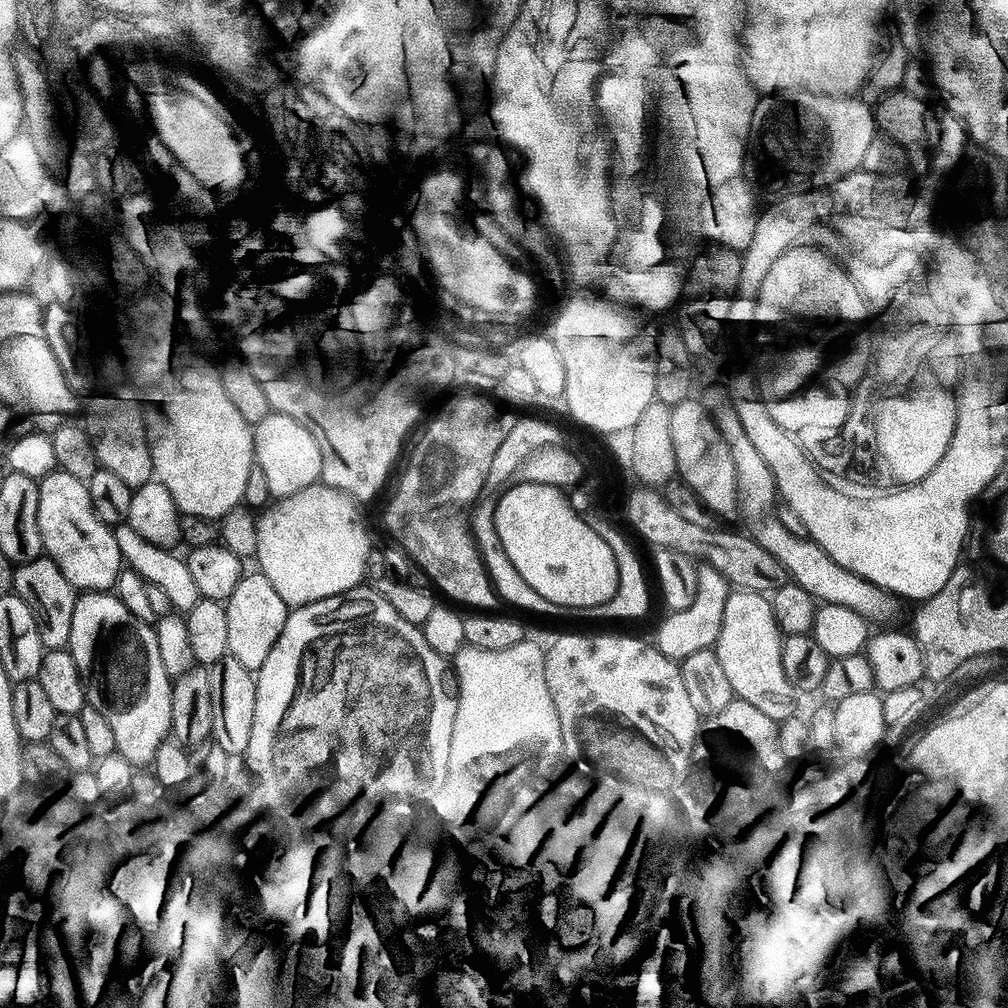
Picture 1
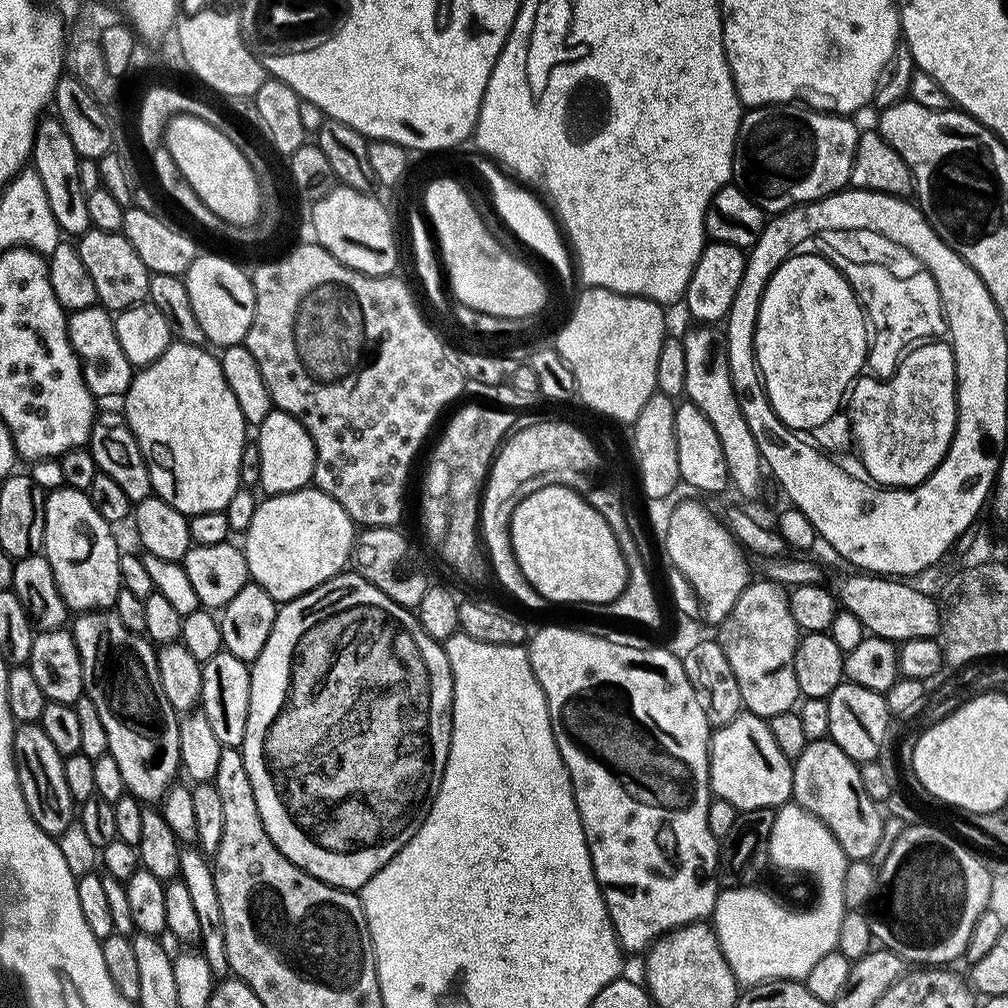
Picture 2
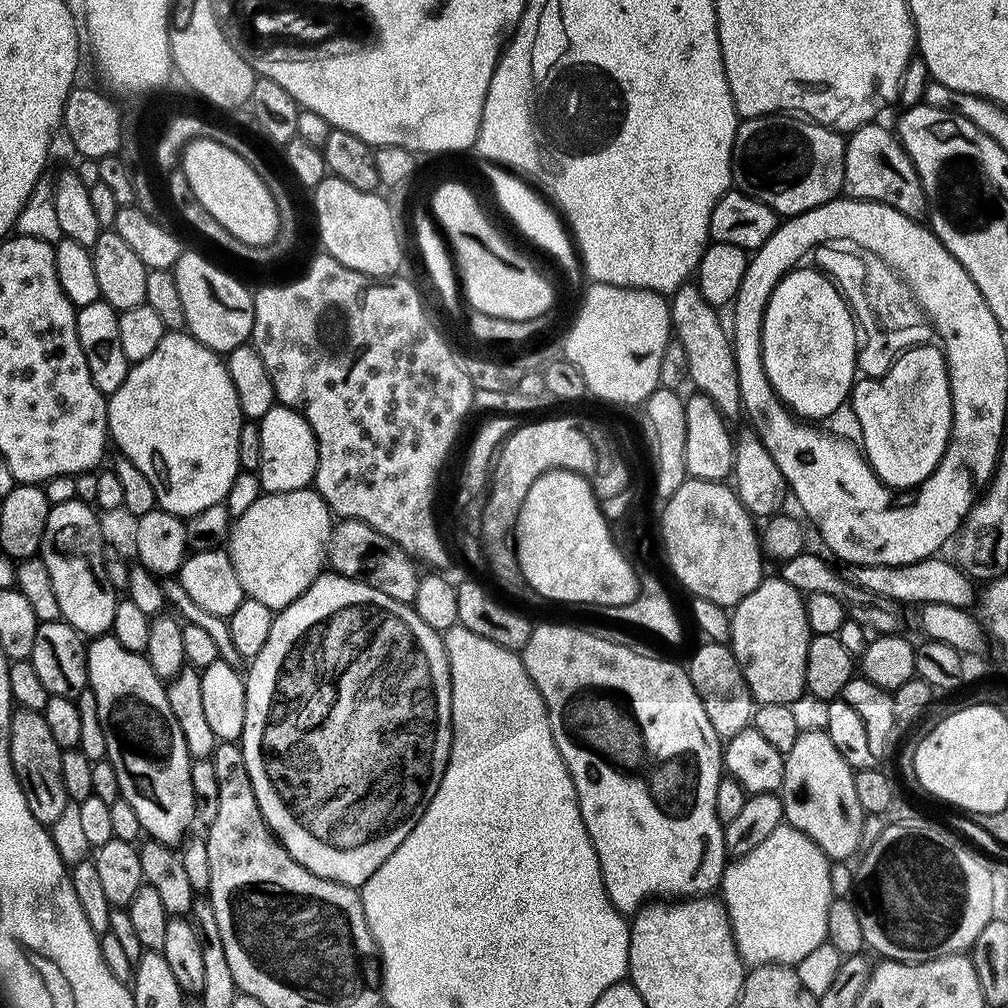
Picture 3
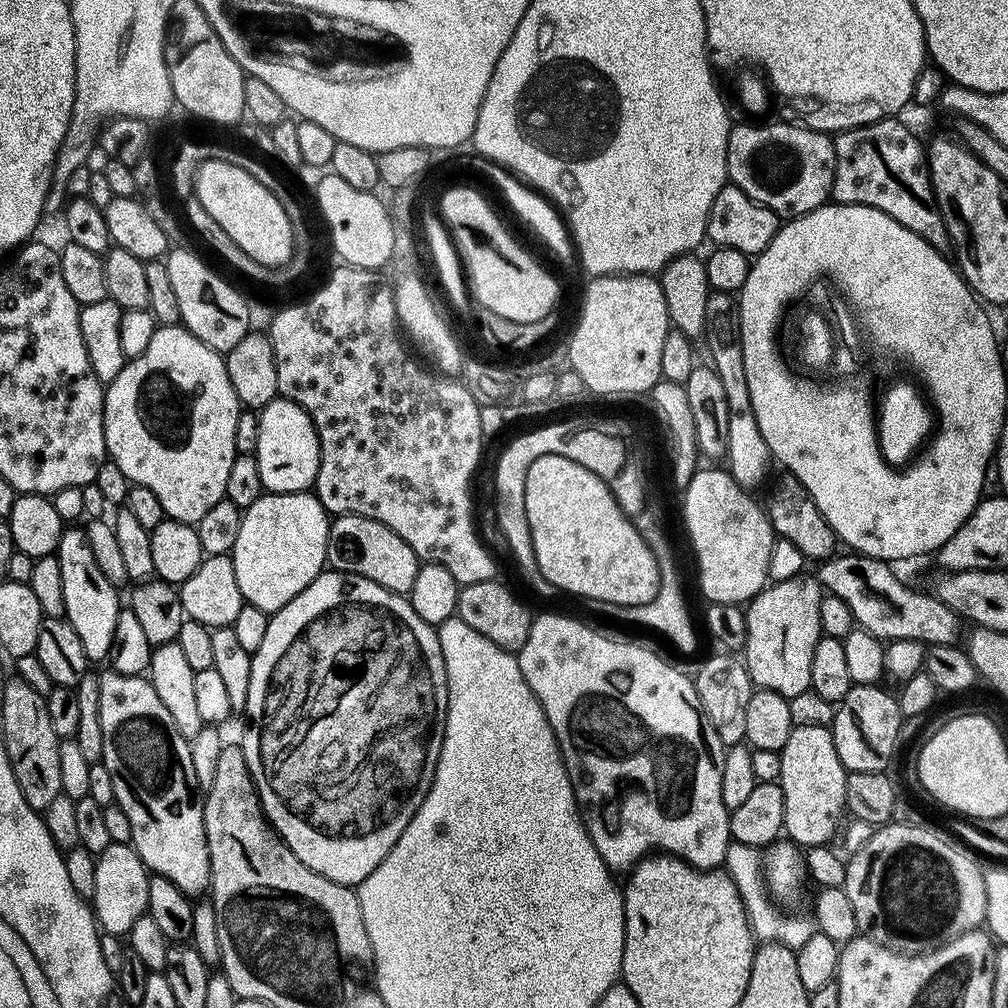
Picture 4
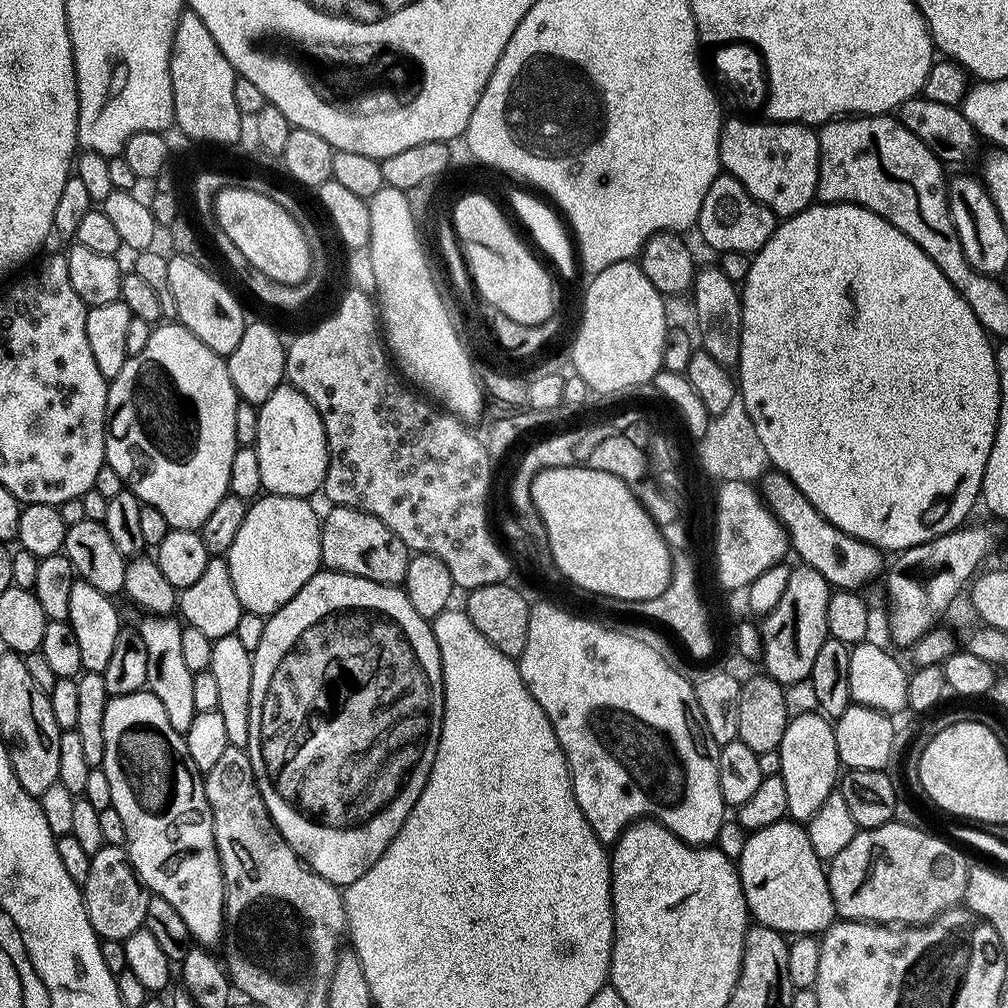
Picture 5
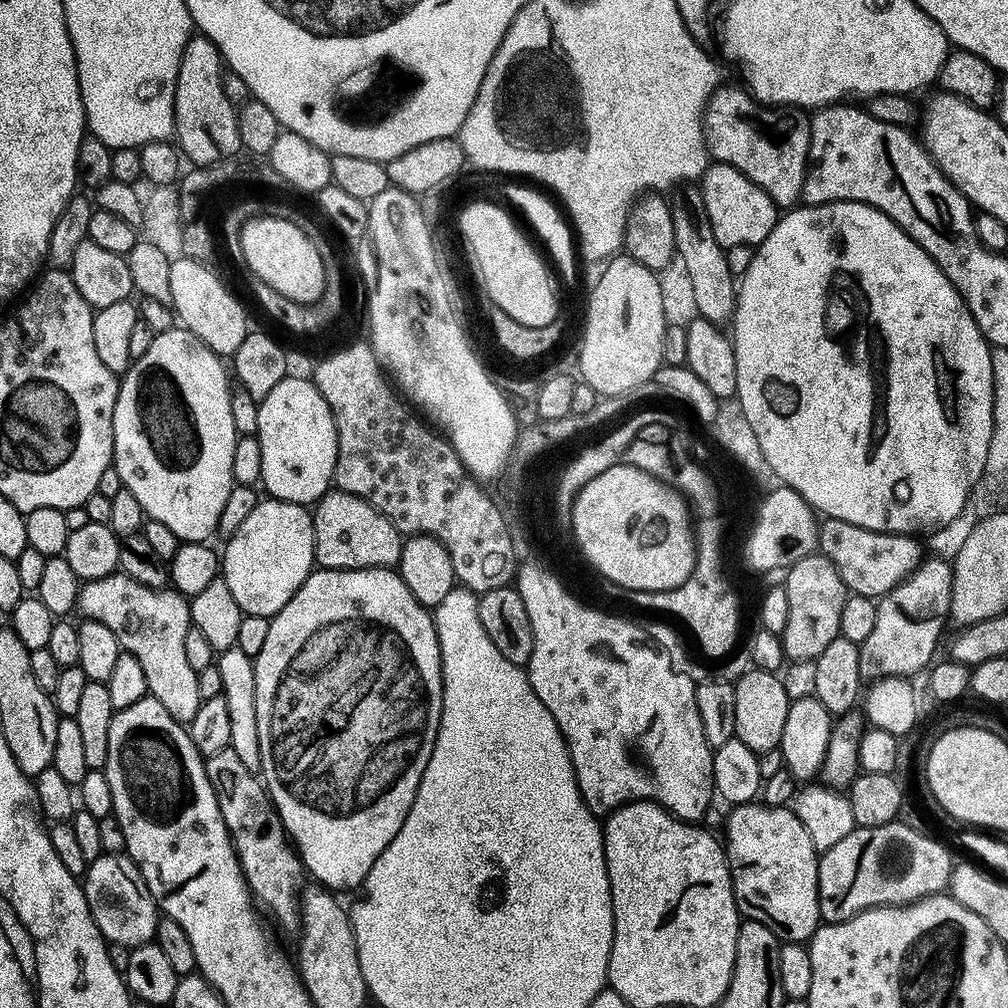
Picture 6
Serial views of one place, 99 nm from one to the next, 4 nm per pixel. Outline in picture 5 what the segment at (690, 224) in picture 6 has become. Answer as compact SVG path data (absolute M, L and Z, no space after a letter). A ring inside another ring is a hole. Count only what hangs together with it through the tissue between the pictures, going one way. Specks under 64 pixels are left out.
M701 267L692 280L691 296L699 347L724 368L735 369L740 363L742 346L742 296L737 285L736 288L732 285L731 278L722 269Z

